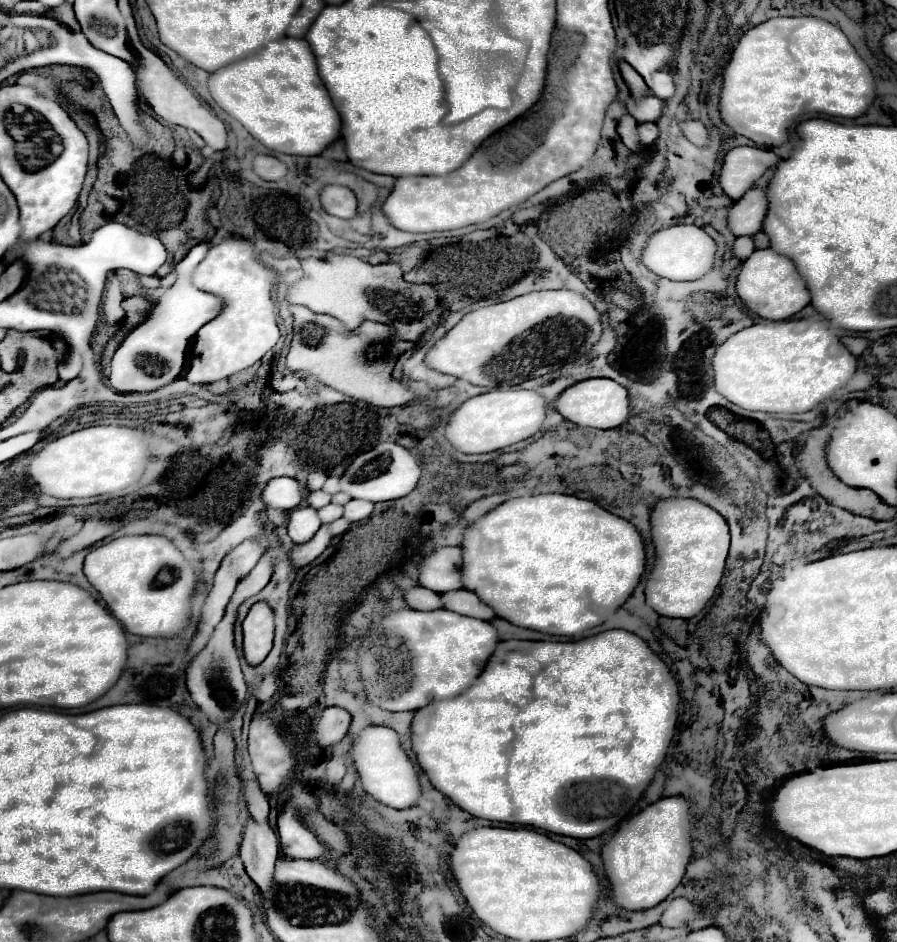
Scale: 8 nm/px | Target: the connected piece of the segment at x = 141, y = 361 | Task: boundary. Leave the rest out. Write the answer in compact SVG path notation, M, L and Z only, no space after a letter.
M174 289L168 291L168 295L160 297L150 315L144 323L134 327L128 337L122 341L122 345L116 349L110 365L110 385L118 393L134 393L134 391L154 391L170 381L174 381L182 367L184 367L184 353L188 341L198 333L198 329L204 325L204 313L208 317L216 317L222 309L222 303L214 295L198 295L198 289L188 289L188 293L178 293Z

